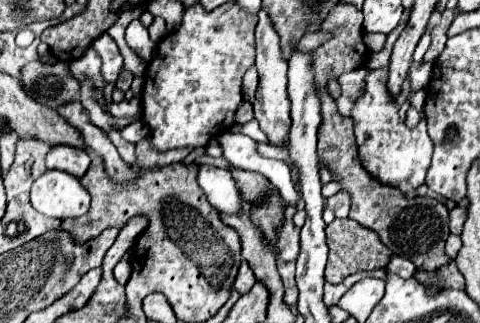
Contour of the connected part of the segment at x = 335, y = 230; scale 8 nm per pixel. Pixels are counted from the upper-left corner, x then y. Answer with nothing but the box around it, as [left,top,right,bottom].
[325,218,391,284]

